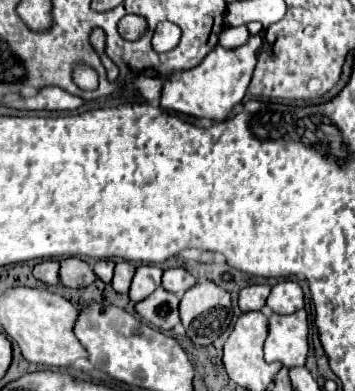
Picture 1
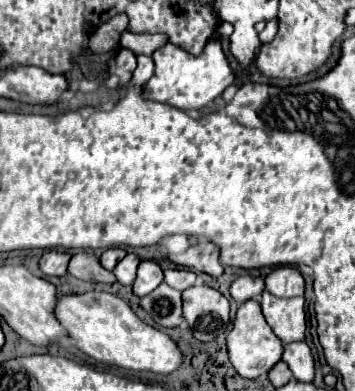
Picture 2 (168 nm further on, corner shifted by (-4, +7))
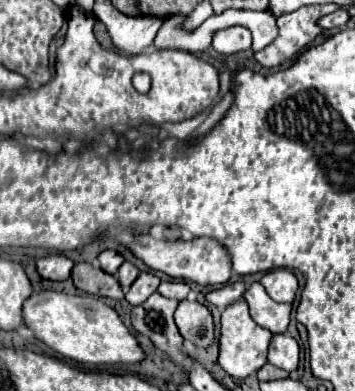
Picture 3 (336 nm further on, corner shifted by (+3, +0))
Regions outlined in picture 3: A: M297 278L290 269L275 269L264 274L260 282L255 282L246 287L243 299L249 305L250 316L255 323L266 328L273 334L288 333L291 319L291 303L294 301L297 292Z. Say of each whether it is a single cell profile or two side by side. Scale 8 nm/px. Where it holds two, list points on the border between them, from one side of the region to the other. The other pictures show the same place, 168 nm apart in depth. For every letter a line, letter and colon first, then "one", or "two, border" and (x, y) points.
A: two, border (260, 282), (266, 293), (273, 299), (290, 303)

